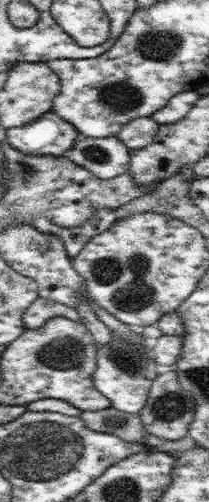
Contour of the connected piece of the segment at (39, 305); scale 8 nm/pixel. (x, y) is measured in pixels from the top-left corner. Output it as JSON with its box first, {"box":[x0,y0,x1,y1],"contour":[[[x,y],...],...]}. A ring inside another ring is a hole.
{"box":[22,297,82,328],"contour":[[[40,297],[24,311],[22,316],[26,328],[40,328],[53,317],[63,317],[73,322],[82,322],[77,309],[62,305],[61,302]]]}

